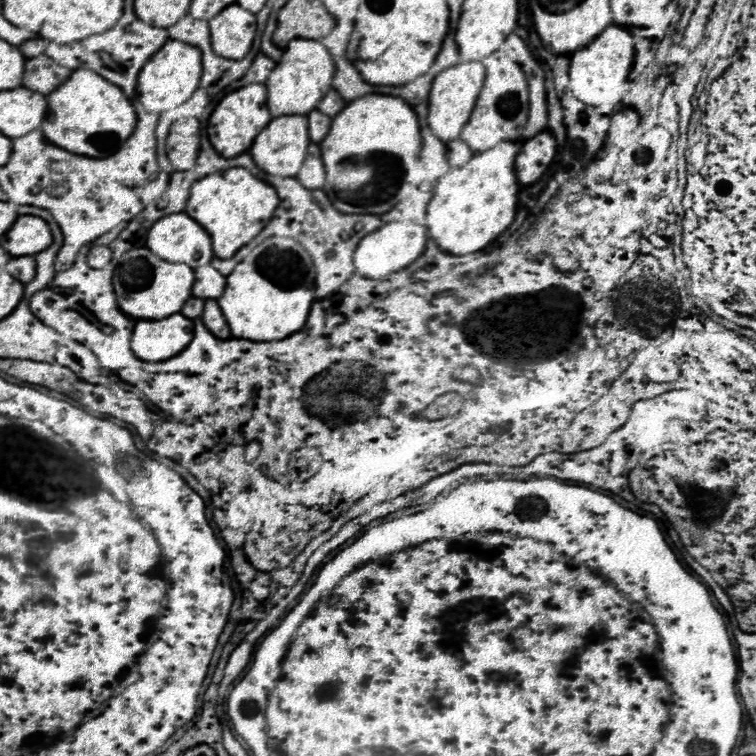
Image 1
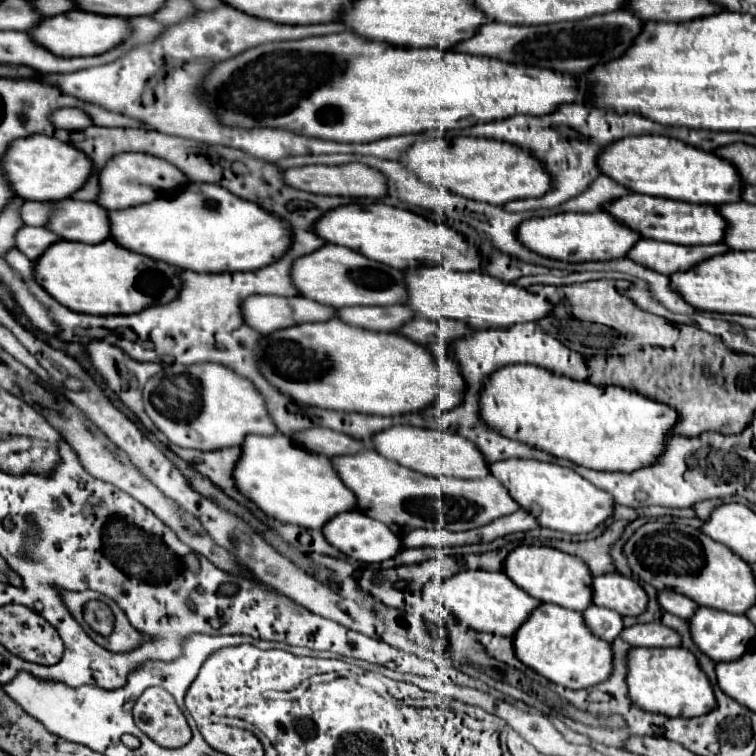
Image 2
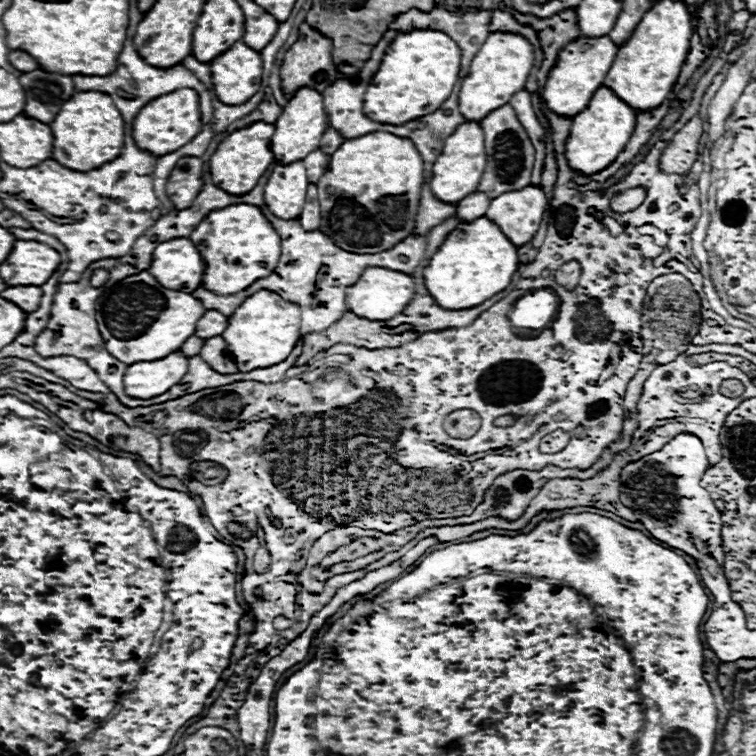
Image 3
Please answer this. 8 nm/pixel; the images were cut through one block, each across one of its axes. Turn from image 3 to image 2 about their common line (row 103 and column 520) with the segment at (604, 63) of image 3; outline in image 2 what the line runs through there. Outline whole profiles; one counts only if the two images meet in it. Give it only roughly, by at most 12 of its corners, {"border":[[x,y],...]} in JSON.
{"border":[[518,546],[504,572],[540,602],[584,612],[586,564],[548,546]]}

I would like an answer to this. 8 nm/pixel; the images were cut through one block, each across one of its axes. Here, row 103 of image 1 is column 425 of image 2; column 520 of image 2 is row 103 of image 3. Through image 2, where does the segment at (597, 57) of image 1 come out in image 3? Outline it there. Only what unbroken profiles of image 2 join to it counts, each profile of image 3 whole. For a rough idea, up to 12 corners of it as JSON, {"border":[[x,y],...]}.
{"border":[[600,86],[572,120],[568,166],[598,174],[624,150],[636,112]]}

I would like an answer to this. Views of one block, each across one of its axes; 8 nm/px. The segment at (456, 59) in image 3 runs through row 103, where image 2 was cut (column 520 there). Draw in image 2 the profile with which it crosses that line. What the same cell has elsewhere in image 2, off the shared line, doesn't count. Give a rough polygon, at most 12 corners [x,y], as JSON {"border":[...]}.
{"border":[[532,364],[478,394],[486,426],[592,470],[662,454],[672,408]]}

